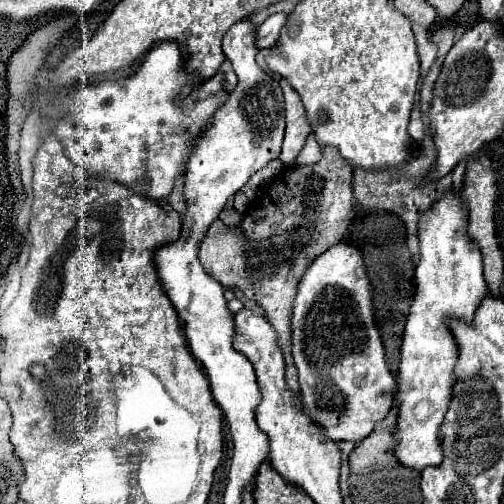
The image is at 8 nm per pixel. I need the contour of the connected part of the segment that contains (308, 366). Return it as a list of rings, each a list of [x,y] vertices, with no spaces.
[[[340,242],[320,254],[302,276],[292,310],[292,354],[296,360],[300,390],[306,412],[314,422],[326,428],[334,442],[362,442],[378,422],[382,422],[394,404],[394,376],[386,362],[386,352],[378,322],[374,316],[374,290],[366,272],[364,254],[350,242]]]

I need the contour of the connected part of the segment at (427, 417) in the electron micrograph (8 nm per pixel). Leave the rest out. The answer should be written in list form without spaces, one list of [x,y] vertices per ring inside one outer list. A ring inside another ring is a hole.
[[[460,192],[444,196],[434,204],[430,212],[426,212],[420,218],[418,238],[420,238],[420,262],[416,266],[416,276],[414,276],[416,290],[412,294],[412,306],[402,336],[400,368],[396,378],[398,380],[396,398],[400,400],[400,416],[398,416],[398,438],[396,438],[398,446],[394,448],[394,454],[402,464],[416,470],[424,470],[426,466],[438,466],[444,460],[440,426],[450,408],[454,384],[458,382],[454,374],[454,366],[458,362],[458,344],[454,340],[448,322],[464,320],[468,326],[470,322],[474,322],[474,312],[478,310],[486,294],[486,282],[482,276],[482,254],[478,254],[474,242],[468,242],[470,238],[466,238],[466,210],[462,210]]]

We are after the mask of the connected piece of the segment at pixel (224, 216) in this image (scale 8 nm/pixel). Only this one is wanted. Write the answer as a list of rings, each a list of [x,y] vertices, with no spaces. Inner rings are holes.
[[[226,208],[226,210],[222,210],[222,214],[220,214],[220,220],[222,220],[224,226],[228,226],[228,228],[240,226],[240,224],[242,224],[242,218],[244,218],[244,214],[236,212],[234,208]]]

